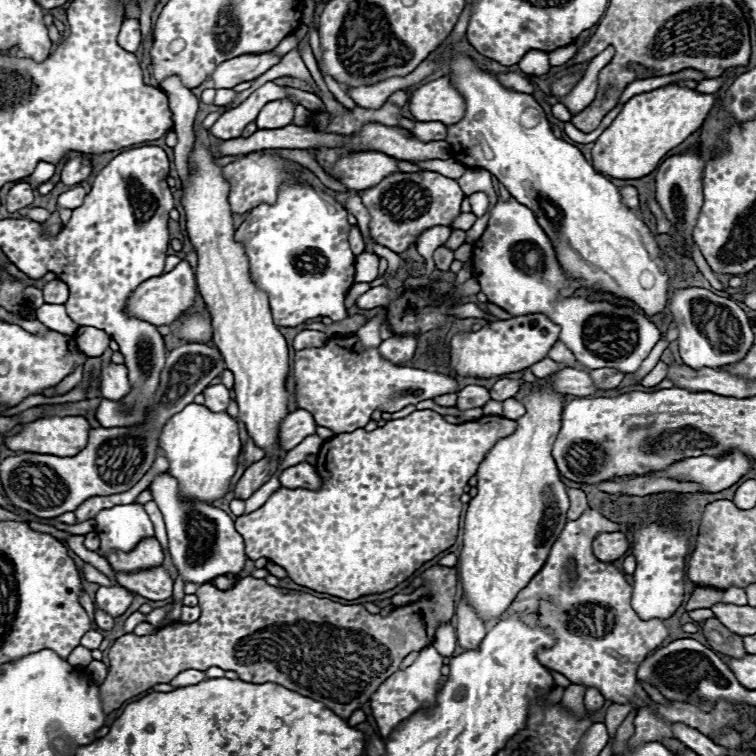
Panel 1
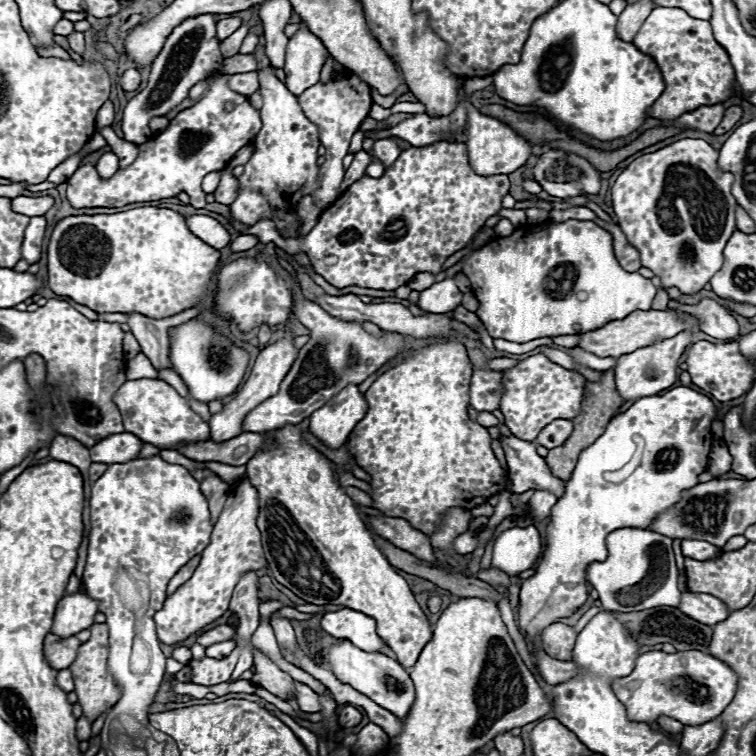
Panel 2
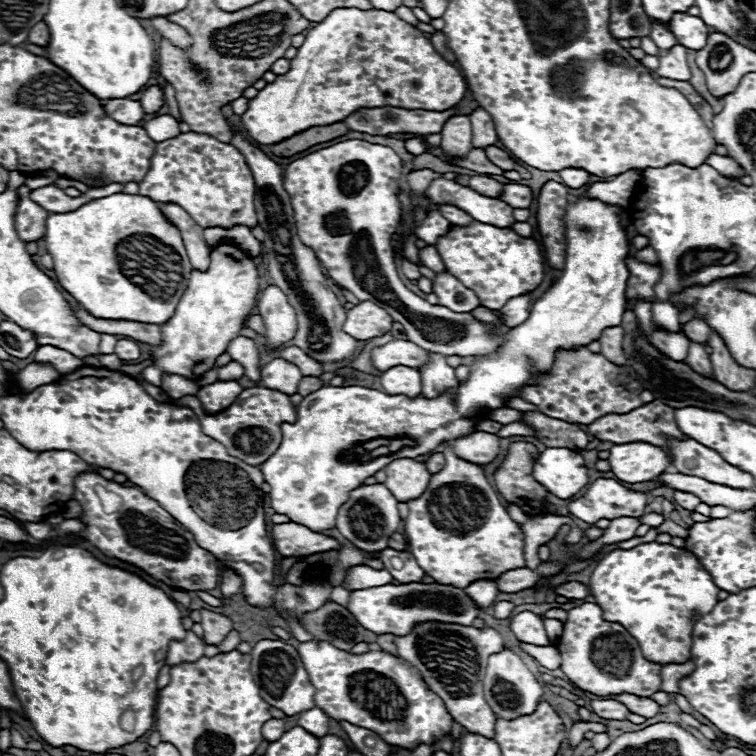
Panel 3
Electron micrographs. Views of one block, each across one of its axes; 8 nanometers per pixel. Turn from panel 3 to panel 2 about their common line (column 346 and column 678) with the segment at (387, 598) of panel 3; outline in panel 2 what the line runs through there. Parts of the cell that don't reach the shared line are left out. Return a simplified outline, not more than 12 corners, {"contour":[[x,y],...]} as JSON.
{"contour":[[684,592],[678,608],[708,626],[728,618],[724,602]]}

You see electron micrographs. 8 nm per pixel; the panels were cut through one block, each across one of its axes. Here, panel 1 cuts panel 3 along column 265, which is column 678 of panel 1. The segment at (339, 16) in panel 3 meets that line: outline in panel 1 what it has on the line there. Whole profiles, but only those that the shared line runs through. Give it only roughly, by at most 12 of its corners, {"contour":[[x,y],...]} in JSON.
{"contour":[[714,94],[630,98],[594,142],[594,170],[650,174],[702,126]]}

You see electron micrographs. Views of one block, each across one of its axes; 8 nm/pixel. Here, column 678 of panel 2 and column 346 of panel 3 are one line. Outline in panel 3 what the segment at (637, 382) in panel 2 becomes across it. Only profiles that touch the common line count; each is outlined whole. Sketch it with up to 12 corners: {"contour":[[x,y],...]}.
{"contour":[[242,132],[268,274],[296,312],[292,342],[320,364],[356,340],[316,254],[298,238],[282,168]]}

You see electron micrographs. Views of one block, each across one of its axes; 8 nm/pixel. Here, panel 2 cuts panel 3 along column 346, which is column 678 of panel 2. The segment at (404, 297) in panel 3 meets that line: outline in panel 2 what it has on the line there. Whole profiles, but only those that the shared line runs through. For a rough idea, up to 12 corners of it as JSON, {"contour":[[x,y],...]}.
{"contour":[[684,138],[636,158],[612,208],[662,288],[700,292],[736,230],[732,174]]}

